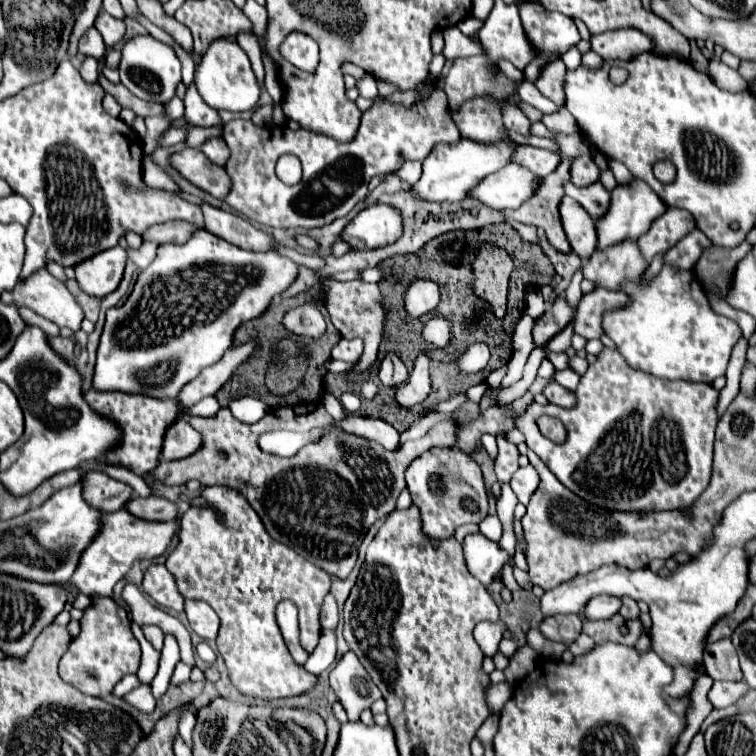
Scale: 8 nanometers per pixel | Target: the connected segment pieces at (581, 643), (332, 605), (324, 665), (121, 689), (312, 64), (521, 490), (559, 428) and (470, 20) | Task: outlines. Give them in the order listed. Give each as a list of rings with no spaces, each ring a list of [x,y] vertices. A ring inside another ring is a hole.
[[[582,632],[579,635],[579,638],[577,638],[577,640],[575,640],[568,649],[574,656],[581,656],[581,654],[585,654],[585,652],[587,652],[587,650],[591,650],[591,648],[593,648],[593,640],[591,640],[589,636],[585,636]]]
[[[329,594],[323,602],[323,610],[321,610],[321,626],[323,628],[335,628],[339,622],[339,616],[337,616],[337,602],[335,598]]]
[[[323,630],[321,632],[319,646],[315,648],[315,652],[305,662],[305,670],[309,674],[319,676],[323,670],[327,670],[331,666],[331,662],[335,660],[335,640],[336,635],[333,630]]]
[[[129,674],[129,676],[125,676],[125,678],[115,686],[113,694],[115,694],[115,696],[125,696],[127,692],[131,692],[131,690],[133,690],[133,688],[137,688],[137,686],[139,686],[137,676],[135,676],[135,674]]]
[[[291,32],[281,44],[281,56],[299,70],[313,72],[317,68],[317,42],[301,32]]]
[[[533,466],[519,468],[511,478],[511,488],[521,504],[529,502],[533,490],[537,490],[537,484],[539,484],[539,476],[537,476],[537,470]]]
[[[539,416],[535,422],[537,422],[541,434],[552,441],[561,444],[566,440],[567,431],[561,420],[557,420],[553,416]]]
[[[467,16],[467,18],[464,18],[457,24],[457,27],[464,35],[470,37],[473,34],[478,33],[479,29],[483,26],[483,23],[483,21],[473,16]]]

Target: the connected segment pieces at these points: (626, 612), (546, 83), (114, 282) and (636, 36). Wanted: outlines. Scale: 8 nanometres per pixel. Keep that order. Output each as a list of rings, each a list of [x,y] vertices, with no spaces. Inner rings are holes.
[[[623,598],[623,606],[621,606],[621,612],[619,612],[625,620],[635,620],[639,616],[639,606],[633,598]]]
[[[557,59],[539,72],[535,86],[543,96],[553,100],[557,106],[563,106],[563,102],[565,102],[563,78],[565,78],[565,64],[561,59]]]
[[[121,246],[111,248],[109,252],[101,252],[93,256],[93,260],[85,260],[85,264],[77,264],[75,274],[79,286],[91,296],[107,296],[117,290],[127,264],[127,254]]]
[[[613,30],[591,36],[591,48],[605,60],[631,60],[633,56],[653,50],[655,44],[643,32],[623,32],[621,36],[621,30]]]

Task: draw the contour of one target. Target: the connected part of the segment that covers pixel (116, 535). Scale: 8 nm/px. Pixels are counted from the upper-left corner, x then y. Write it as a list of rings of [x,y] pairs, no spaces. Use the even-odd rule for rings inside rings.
[[[125,508],[113,514],[107,514],[103,520],[103,528],[99,536],[91,542],[91,546],[83,552],[81,562],[73,574],[73,586],[79,588],[87,596],[113,596],[113,586],[131,570],[131,566],[139,560],[153,560],[165,554],[171,546],[171,540],[179,534],[179,524],[171,522],[155,522],[143,520],[129,514]]]

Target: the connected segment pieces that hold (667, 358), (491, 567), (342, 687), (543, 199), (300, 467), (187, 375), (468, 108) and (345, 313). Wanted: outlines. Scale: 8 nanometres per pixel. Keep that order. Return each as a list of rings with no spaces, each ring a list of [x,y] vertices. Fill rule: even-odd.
[[[665,264],[661,272],[651,280],[645,278],[625,280],[623,292],[629,296],[629,302],[623,308],[605,312],[601,328],[605,336],[609,336],[615,342],[617,352],[625,358],[625,362],[631,368],[641,370],[649,376],[653,374],[655,378],[661,380],[689,380],[689,382],[707,382],[707,384],[725,374],[731,350],[741,338],[741,328],[737,322],[719,316],[711,310],[711,304],[697,276],[691,270],[677,270]]]
[[[481,532],[469,534],[463,540],[463,558],[467,570],[485,586],[491,584],[501,566],[509,560],[509,554]]]
[[[348,651],[337,663],[329,680],[351,722],[357,722],[359,714],[381,698],[379,688],[373,684],[365,667],[352,651]]]
[[[563,156],[561,164],[557,166],[557,172],[553,172],[553,176],[543,180],[541,192],[537,192],[533,200],[525,202],[519,210],[513,210],[513,212],[505,210],[505,216],[517,222],[543,228],[549,244],[563,254],[571,252],[571,244],[563,232],[561,216],[559,216],[559,204],[565,196],[563,184],[569,180],[569,168],[571,168],[571,158]]]
[[[219,410],[219,414],[213,418],[189,418],[189,422],[193,428],[197,428],[197,432],[203,434],[205,444],[201,446],[201,452],[195,452],[193,456],[185,460],[177,460],[177,462],[161,460],[157,470],[151,472],[151,476],[161,480],[167,486],[185,484],[189,480],[199,480],[202,486],[219,484],[219,486],[237,488],[253,506],[253,510],[259,514],[271,538],[291,546],[295,552],[299,552],[303,558],[307,558],[313,564],[317,564],[317,558],[319,558],[317,566],[337,578],[347,578],[349,572],[353,570],[355,560],[357,560],[357,550],[367,530],[373,526],[373,522],[389,514],[391,510],[395,510],[395,502],[401,490],[405,488],[403,474],[405,474],[407,464],[413,462],[417,456],[421,456],[421,452],[427,452],[427,448],[431,446],[455,446],[455,426],[445,420],[435,424],[423,438],[411,440],[399,446],[399,432],[383,420],[349,416],[335,424],[331,416],[325,416],[325,420],[313,420],[313,424],[325,430],[331,430],[331,428],[341,428],[341,430],[333,430],[321,440],[301,448],[293,458],[281,458],[281,456],[269,456],[261,452],[257,446],[259,434],[265,432],[265,418],[261,418],[257,424],[245,424],[237,420],[229,410]]]
[[[207,230],[197,232],[197,236],[193,236],[193,240],[185,242],[185,244],[163,244],[157,252],[157,258],[151,262],[151,266],[147,266],[139,274],[139,280],[137,280],[131,296],[127,298],[127,302],[121,308],[109,308],[107,310],[107,322],[105,322],[105,328],[101,334],[101,344],[97,350],[93,386],[97,390],[103,390],[103,392],[105,390],[119,390],[119,392],[131,392],[131,394],[145,394],[145,396],[153,396],[153,398],[175,398],[181,392],[181,388],[201,372],[201,368],[215,364],[233,346],[233,334],[243,322],[249,322],[249,320],[265,314],[271,300],[277,294],[285,292],[289,288],[289,284],[293,284],[297,280],[297,274],[299,274],[299,266],[279,252],[249,252],[249,250],[237,248],[235,244],[229,244],[227,240],[213,236]]]
[[[485,98],[465,102],[459,112],[453,112],[453,120],[465,138],[477,142],[497,142],[505,136],[505,126],[501,122],[501,106],[491,104]]]
[[[321,280],[325,288],[325,306],[331,306],[331,322],[341,334],[341,338],[363,338],[365,350],[361,356],[361,362],[353,372],[367,370],[379,352],[379,344],[383,340],[383,326],[387,310],[383,306],[383,296],[377,284],[367,284],[363,280],[351,280],[351,282],[337,282],[337,280]]]

